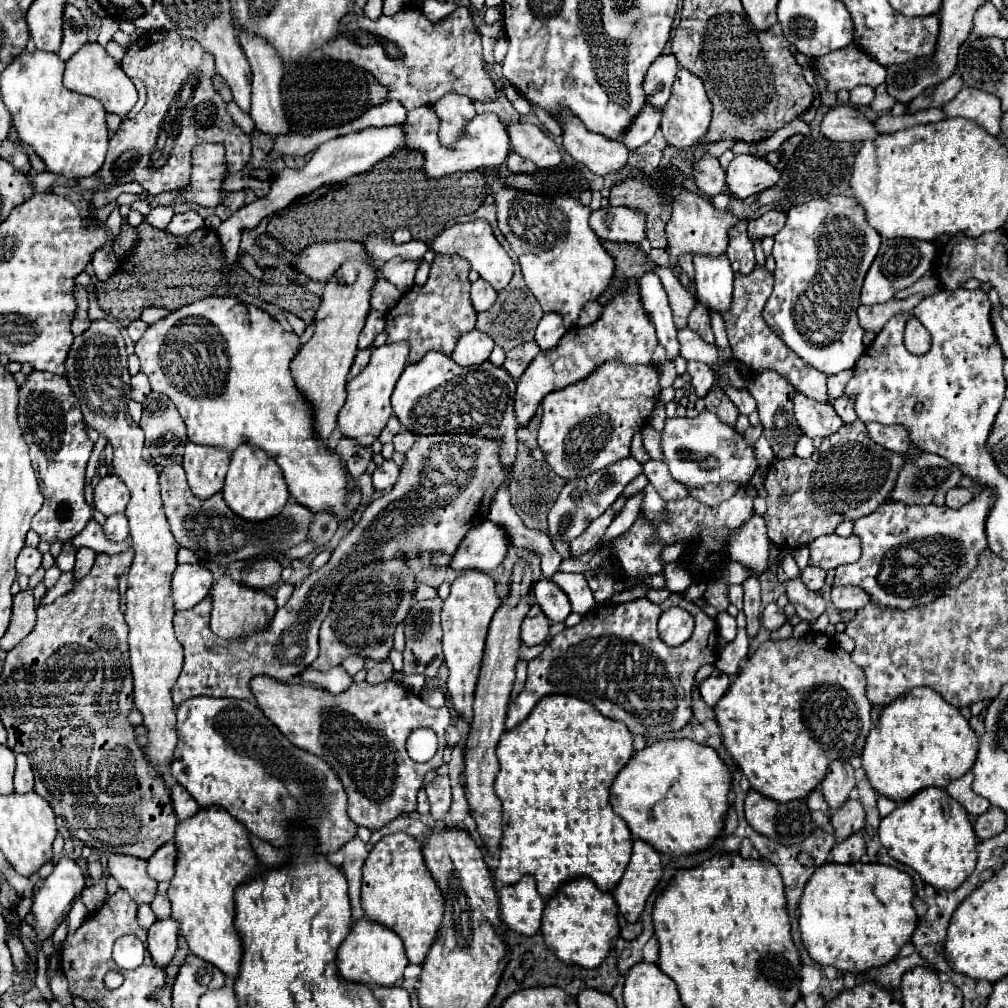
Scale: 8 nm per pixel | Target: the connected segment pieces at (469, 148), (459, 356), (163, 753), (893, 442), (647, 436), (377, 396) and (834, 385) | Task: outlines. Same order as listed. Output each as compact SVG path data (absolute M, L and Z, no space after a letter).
M420 106L416 110L410 110L406 114L406 120L402 124L404 128L404 148L408 152L420 152L424 156L424 176L426 178L444 178L448 174L456 172L474 172L474 170L486 170L486 168L498 168L502 162L506 162L510 154L508 144L508 132L504 122L498 120L496 114L476 114L472 122L464 128L464 134L456 146L442 146L438 140L434 110L430 106Z
M472 330L468 334L462 334L462 338L458 340L452 360L464 368L480 366L484 364L484 360L490 358L492 348L494 348L494 342L488 334L482 334L480 330Z
M96 320L92 326L74 338L70 356L66 360L66 378L72 386L74 396L82 402L84 422L106 436L114 448L112 466L122 482L130 488L130 502L126 506L126 516L130 522L130 538L134 560L128 570L128 590L126 590L126 624L130 628L128 646L130 646L130 664L134 674L134 702L144 716L148 728L150 746L144 748L150 762L164 772L168 762L174 756L176 736L176 708L170 696L174 682L180 676L184 654L182 646L174 636L172 618L172 572L176 570L176 556L182 548L170 532L170 524L164 516L158 472L142 456L144 432L138 424L132 422L128 414L128 366L126 366L126 348L120 330L108 320Z
M866 422L866 430L868 430L868 436L876 444L884 446L886 450L904 454L904 450L910 446L908 432L902 426L884 426L884 424L876 424L876 422Z
M644 426L642 436L644 436L644 446L646 446L646 452L650 454L650 458L664 460L664 454L660 450L660 434L652 426Z
M392 342L392 344L384 344L380 348L374 348L368 366L346 384L348 398L338 414L338 428L342 430L344 436L358 440L362 446L370 446L380 436L388 418L392 416L390 396L392 396L392 390L394 390L402 370L406 368L408 350L410 350L408 342Z
M844 370L840 374L828 376L828 396L830 396L830 400L836 400L844 394L844 386L850 378L852 378L852 370Z

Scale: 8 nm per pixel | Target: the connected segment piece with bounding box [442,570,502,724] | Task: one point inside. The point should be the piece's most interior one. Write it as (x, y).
(467, 612)

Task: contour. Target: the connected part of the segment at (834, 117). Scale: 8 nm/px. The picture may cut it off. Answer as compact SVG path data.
M836 104L830 108L820 124L820 132L834 142L866 142L882 134L862 112L846 104Z

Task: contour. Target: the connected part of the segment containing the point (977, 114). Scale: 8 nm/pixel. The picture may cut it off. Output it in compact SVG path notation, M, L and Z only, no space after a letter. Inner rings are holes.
M964 86L956 94L956 98L952 98L944 106L944 112L948 118L962 116L962 118L978 122L982 128L986 128L994 136L1000 134L1000 118L1002 118L1000 100L984 90Z

